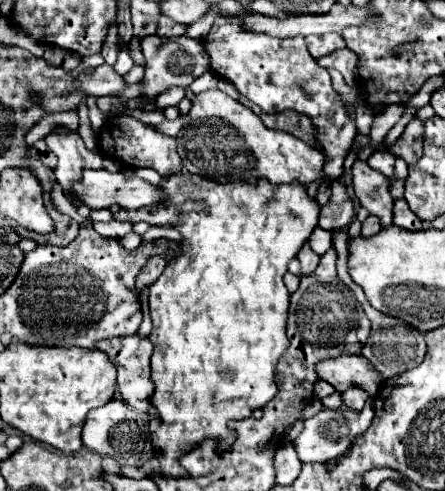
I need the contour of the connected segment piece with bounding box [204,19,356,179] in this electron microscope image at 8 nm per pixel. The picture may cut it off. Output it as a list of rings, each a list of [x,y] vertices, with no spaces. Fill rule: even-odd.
[[[230,19],[210,29],[204,39],[204,47],[210,55],[212,71],[218,77],[228,79],[246,99],[260,105],[264,113],[272,113],[272,109],[276,109],[276,113],[296,109],[298,113],[312,117],[312,123],[318,131],[316,137],[320,139],[324,153],[328,155],[328,165],[324,171],[332,179],[338,179],[342,175],[344,157],[348,155],[348,149],[352,147],[356,137],[356,125],[354,119],[350,119],[350,115],[346,113],[340,93],[332,87],[328,71],[320,67],[308,53],[302,35],[276,39],[270,35],[244,31],[240,21]]]

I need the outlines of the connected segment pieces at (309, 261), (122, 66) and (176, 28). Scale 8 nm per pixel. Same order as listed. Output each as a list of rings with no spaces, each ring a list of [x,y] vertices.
[[[308,241],[302,245],[302,249],[300,249],[300,253],[298,253],[296,257],[298,257],[300,263],[302,263],[302,275],[312,273],[312,271],[316,269],[316,265],[318,265],[318,259],[320,259],[320,257],[310,249]]]
[[[120,41],[120,43],[122,43],[122,49],[120,49],[120,53],[118,53],[118,61],[116,61],[114,69],[116,69],[120,75],[126,75],[126,73],[134,67],[134,59],[132,59],[132,55],[130,55],[130,45],[124,43],[124,41]]]
[[[160,17],[160,21],[158,21],[158,35],[160,37],[176,37],[176,35],[184,35],[186,33],[186,29],[188,29],[188,25],[180,25],[180,23],[176,23],[176,21],[172,21],[170,17]]]

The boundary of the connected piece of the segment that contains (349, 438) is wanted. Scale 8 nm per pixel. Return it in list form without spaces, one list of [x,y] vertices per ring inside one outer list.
[[[368,399],[362,411],[352,411],[352,409],[322,409],[320,413],[316,413],[314,417],[306,419],[304,423],[304,431],[296,437],[294,445],[298,451],[300,461],[306,463],[326,463],[338,455],[342,455],[356,437],[364,435],[364,431],[370,427],[374,419],[374,409],[372,409],[372,401]]]

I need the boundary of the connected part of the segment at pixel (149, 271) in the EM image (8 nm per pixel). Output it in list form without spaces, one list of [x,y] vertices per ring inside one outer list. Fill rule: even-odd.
[[[152,257],[152,261],[148,261],[148,265],[140,271],[140,277],[136,277],[136,287],[138,287],[138,291],[140,291],[144,285],[154,283],[154,281],[162,275],[164,267],[166,267],[166,259],[164,259],[164,257]]]

